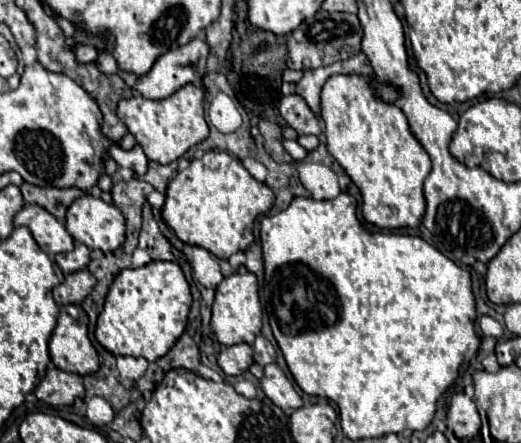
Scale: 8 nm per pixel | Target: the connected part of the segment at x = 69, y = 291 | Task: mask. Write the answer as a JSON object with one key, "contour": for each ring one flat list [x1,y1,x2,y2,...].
{"contour":[[87,269,75,271,67,275,65,281,53,289,53,299,57,305,69,305,69,303,77,305,93,291,95,283,97,279]]}

